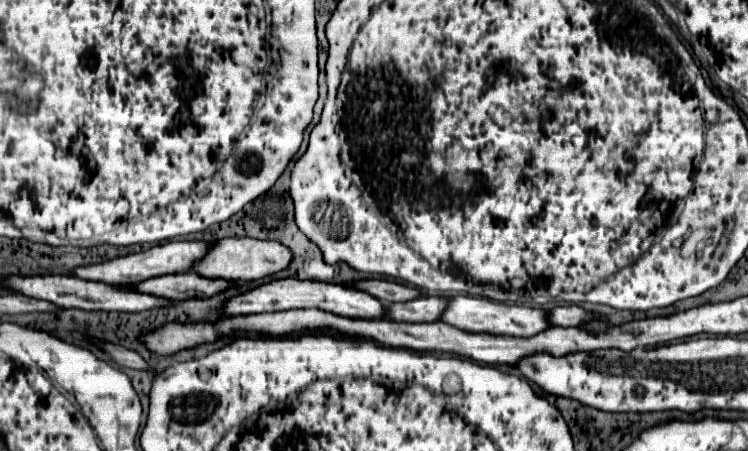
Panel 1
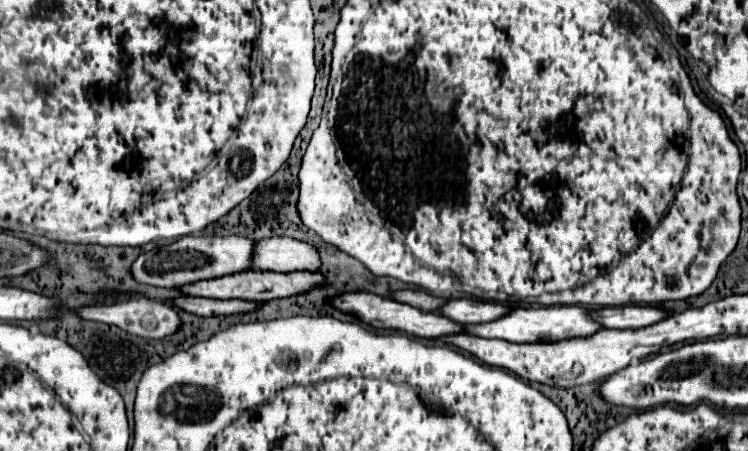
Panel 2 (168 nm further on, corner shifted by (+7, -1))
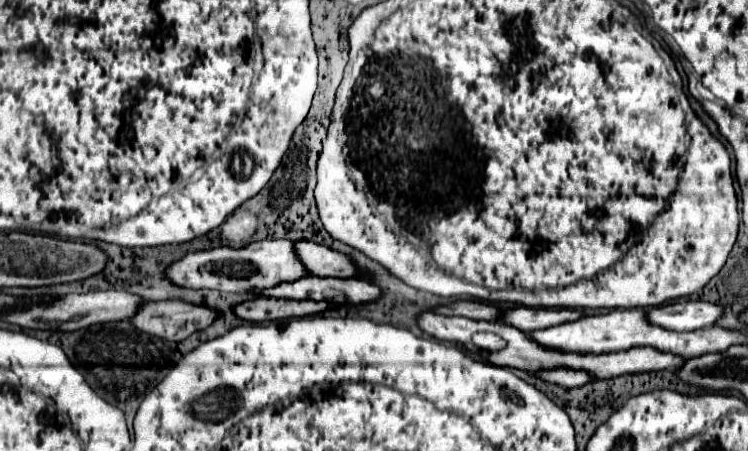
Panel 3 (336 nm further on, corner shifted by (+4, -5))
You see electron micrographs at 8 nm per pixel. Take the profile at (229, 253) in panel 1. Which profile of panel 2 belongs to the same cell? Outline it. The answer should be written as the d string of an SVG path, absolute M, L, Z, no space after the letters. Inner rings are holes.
M265 238L257 240L257 256L253 256L253 270L273 272L295 272L295 270L317 270L319 254L307 242L293 238Z

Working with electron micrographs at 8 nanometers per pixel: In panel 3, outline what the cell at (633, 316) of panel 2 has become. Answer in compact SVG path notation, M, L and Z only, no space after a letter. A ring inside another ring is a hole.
M686 300L686 302L674 302L660 308L654 308L648 312L648 318L656 324L662 324L662 328L674 328L674 330L696 330L706 328L718 322L724 314L724 306L712 304L706 300Z

